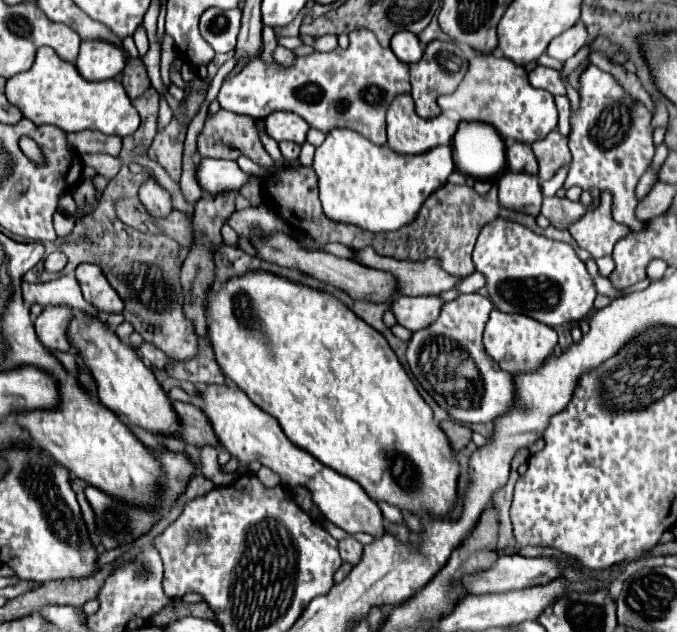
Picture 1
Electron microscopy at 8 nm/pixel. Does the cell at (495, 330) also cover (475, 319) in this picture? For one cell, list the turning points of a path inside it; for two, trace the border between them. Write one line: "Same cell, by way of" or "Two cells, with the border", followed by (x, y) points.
Two cells, with the border (495, 308), (490, 313), (490, 318), (486, 323), (483, 334), (484, 347), (488, 355), (504, 371), (511, 373), (513, 376)

